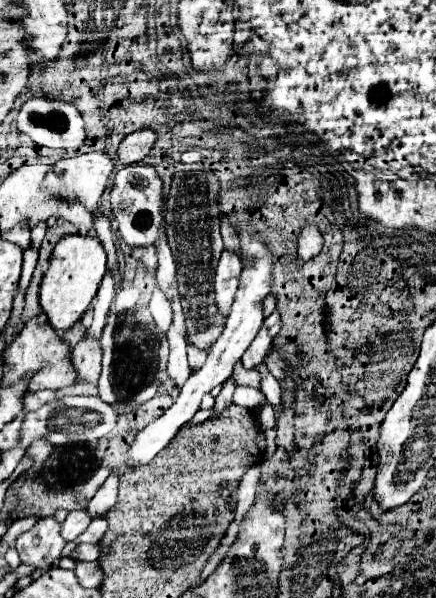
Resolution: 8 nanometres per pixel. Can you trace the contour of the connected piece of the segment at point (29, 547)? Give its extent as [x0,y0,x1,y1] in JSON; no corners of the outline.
[16,517,66,569]

